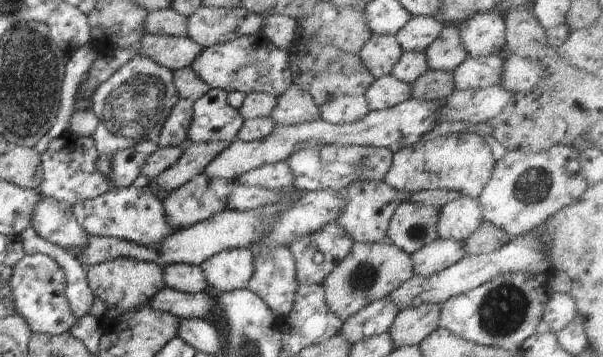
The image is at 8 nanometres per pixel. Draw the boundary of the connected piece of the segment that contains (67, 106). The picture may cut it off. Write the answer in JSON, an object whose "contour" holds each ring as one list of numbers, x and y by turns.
{"contour":[[93,42,78,48,67,56,68,61,65,64,65,76,61,85,59,110,51,130,35,146,38,150,45,150,51,143,51,140,69,130,70,119,76,103,78,85,82,81,81,77,89,70,93,60,97,57,96,54,99,48,100,46]]}

